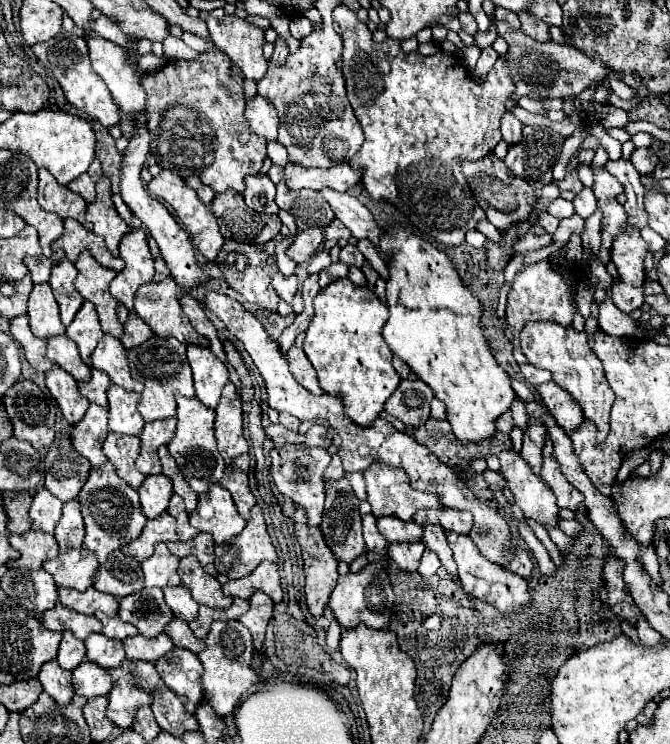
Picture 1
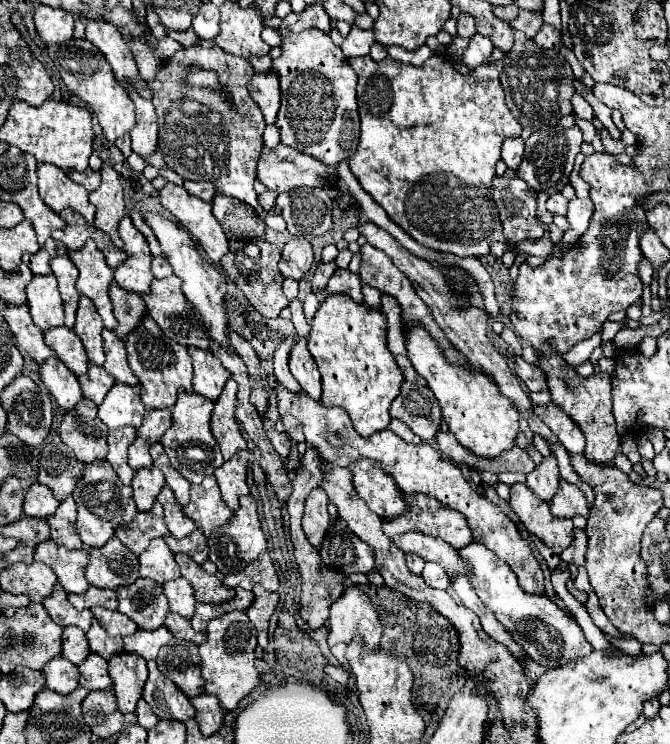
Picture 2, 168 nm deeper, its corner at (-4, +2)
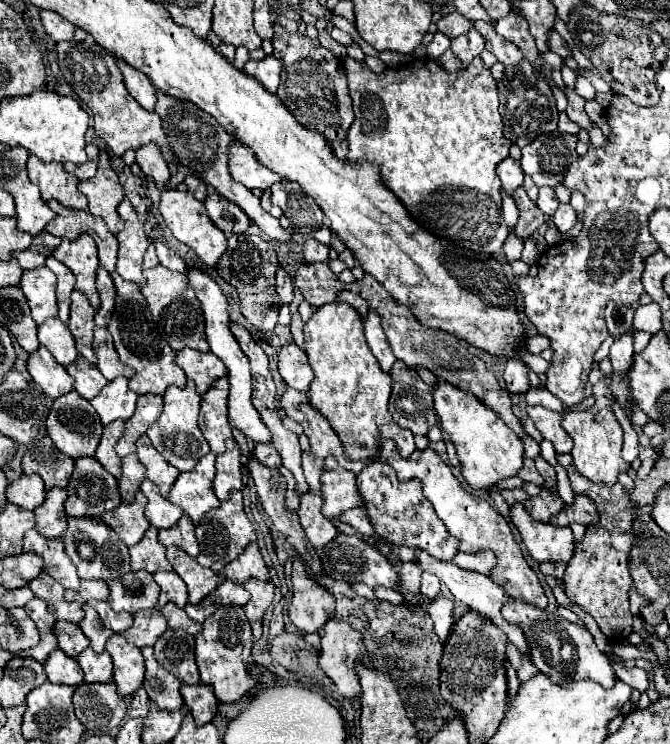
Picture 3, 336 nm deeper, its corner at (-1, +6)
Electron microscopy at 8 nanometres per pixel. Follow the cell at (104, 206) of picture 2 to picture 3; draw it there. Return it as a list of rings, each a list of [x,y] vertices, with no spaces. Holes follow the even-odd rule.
[[[101,150],[101,158],[97,166],[99,166],[97,176],[93,180],[79,182],[79,190],[89,200],[89,212],[93,216],[103,218],[107,228],[113,234],[117,234],[123,230],[123,220],[117,214],[117,206],[125,198],[125,192],[123,192],[123,186],[119,184],[117,174],[109,164],[109,156],[105,150]]]

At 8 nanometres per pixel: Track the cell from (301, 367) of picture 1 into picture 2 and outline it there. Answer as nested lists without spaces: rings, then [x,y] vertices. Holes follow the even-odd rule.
[[[300,338],[292,350],[290,350],[290,372],[292,376],[300,382],[302,390],[314,398],[314,400],[320,400],[320,372],[316,368],[316,362],[314,358],[310,356],[308,348],[306,348],[306,338]]]

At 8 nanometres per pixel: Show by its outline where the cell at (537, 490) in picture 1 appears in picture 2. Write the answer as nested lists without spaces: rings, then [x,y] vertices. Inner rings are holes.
[[[514,484],[510,492],[510,508],[522,522],[522,526],[540,538],[554,554],[566,550],[574,540],[572,520],[554,518],[548,504],[538,500],[526,484]]]

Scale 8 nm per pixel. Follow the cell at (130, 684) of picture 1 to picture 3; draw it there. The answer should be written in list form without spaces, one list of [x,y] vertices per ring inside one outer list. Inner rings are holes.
[[[113,634],[107,640],[105,650],[113,658],[113,682],[117,684],[117,692],[123,698],[129,698],[143,684],[145,664],[141,650],[123,640],[119,634]]]

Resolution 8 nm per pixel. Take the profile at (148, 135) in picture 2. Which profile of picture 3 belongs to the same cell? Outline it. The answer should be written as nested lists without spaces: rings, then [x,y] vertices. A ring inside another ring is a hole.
[[[143,144],[137,150],[137,164],[141,166],[141,170],[151,176],[155,180],[155,184],[161,188],[167,180],[169,180],[169,166],[163,160],[163,154],[159,148],[155,148],[155,144]]]

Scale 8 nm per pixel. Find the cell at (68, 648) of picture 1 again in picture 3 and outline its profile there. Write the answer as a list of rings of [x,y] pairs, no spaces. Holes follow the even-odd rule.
[[[59,620],[55,624],[55,636],[59,638],[59,648],[67,654],[67,656],[73,656],[77,658],[87,646],[89,646],[89,640],[87,636],[81,632],[81,628],[73,622],[65,622],[65,620]]]

